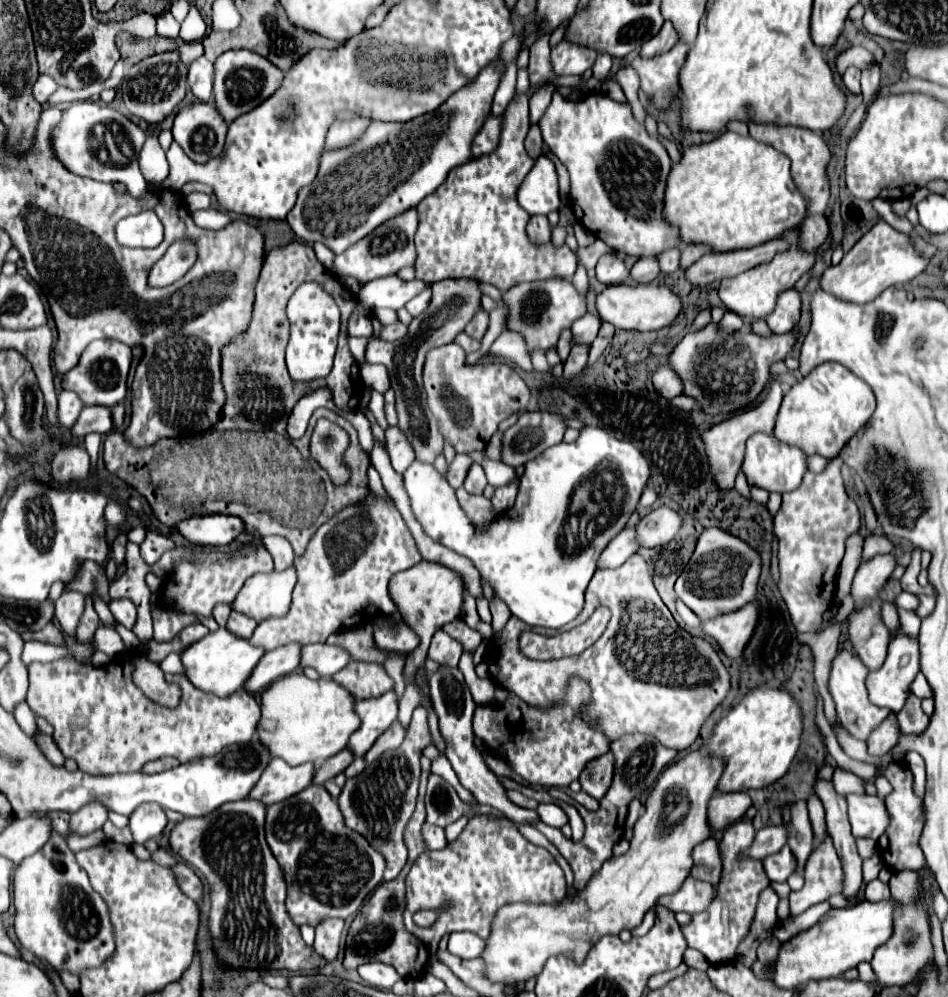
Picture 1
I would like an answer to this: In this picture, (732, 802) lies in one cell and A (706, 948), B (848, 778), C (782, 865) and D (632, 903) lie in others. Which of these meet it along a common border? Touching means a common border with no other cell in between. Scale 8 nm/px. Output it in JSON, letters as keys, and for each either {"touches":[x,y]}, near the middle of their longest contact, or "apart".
{"A":{"touches":[735,822]},"B":"apart","C":"apart","D":{"touches":[706,811]}}

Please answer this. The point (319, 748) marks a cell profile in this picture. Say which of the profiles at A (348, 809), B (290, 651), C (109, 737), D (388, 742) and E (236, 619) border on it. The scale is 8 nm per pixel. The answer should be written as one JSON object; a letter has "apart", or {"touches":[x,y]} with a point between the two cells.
{"A":"apart","B":{"touches":[279,678]},"C":{"touches":[258,720]},"D":"apart","E":"apart"}

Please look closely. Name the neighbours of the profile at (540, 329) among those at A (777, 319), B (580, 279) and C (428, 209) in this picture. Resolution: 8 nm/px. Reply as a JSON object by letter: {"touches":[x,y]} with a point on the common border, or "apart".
{"A":"apart","B":{"touches":[578,289]},"C":{"touches":[537,280]}}

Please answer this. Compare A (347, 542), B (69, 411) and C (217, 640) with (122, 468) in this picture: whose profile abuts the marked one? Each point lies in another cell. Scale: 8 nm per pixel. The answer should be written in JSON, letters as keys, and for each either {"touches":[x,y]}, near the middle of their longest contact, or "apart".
{"A":{"touches":[328,520]},"B":"apart","C":"apart"}

